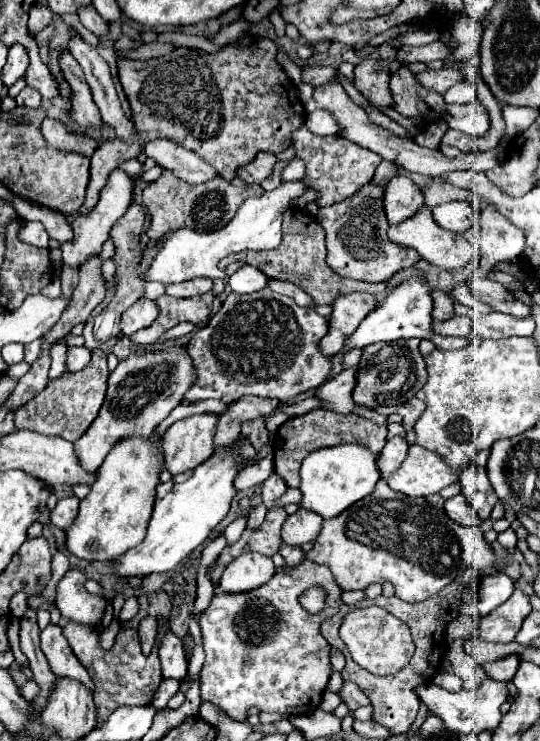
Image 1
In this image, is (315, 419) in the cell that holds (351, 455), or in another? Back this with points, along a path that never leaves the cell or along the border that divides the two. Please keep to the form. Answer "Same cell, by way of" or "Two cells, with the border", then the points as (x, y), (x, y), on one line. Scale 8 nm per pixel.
Two cells, with the border (299, 488), (299, 471), (302, 460), (316, 450), (352, 443), (367, 446), (368, 450), (377, 457)

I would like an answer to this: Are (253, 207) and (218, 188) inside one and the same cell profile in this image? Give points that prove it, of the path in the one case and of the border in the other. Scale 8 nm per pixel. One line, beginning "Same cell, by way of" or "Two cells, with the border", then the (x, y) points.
Two cells, with the border (215, 232), (230, 223), (230, 220), (234, 218), (236, 212), (240, 209), (240, 206), (248, 198), (258, 197), (265, 192)

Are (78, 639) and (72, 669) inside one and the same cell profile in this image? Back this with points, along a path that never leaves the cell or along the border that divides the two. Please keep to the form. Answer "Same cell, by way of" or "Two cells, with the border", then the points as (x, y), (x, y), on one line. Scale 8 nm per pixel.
Two cells, with the border (63, 628), (65, 641), (68, 641), (77, 661), (80, 661), (80, 664), (88, 671), (88, 674), (94, 681), (95, 690), (93, 695)

